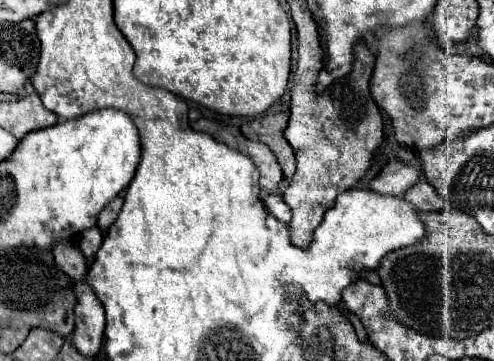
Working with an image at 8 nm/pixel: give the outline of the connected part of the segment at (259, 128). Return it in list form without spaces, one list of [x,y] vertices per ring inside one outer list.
[[[276,113],[276,115],[264,115],[262,119],[248,121],[242,125],[242,135],[252,141],[260,141],[270,147],[270,151],[276,155],[282,171],[284,171],[284,181],[288,183],[296,171],[296,159],[290,143],[284,137],[286,129],[286,115]]]

